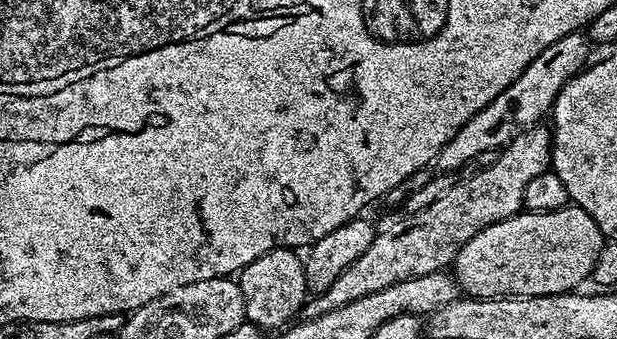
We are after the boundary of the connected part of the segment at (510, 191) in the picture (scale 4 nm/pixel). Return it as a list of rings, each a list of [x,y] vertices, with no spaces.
[[[535,125],[521,131],[512,142],[497,152],[496,158],[498,160],[488,164],[483,171],[478,171],[475,175],[452,184],[451,187],[449,184],[443,190],[442,196],[432,201],[432,205],[420,209],[420,213],[403,214],[403,219],[396,220],[391,227],[386,227],[383,231],[381,228],[375,234],[372,245],[368,245],[368,249],[364,249],[364,253],[360,253],[360,257],[356,257],[356,261],[352,261],[352,265],[348,265],[348,269],[344,269],[344,273],[340,273],[340,277],[336,277],[336,281],[332,281],[332,285],[328,285],[326,291],[317,292],[307,302],[304,308],[305,318],[315,319],[332,309],[340,309],[340,305],[348,305],[348,301],[360,301],[360,297],[368,297],[368,293],[388,289],[388,285],[396,285],[396,281],[408,281],[408,277],[424,277],[424,273],[446,271],[453,264],[456,253],[460,253],[462,246],[472,241],[472,237],[476,237],[480,229],[488,229],[488,225],[496,225],[523,210],[524,189],[528,189],[532,177],[540,177],[540,173],[551,170],[551,128],[546,125]]]

